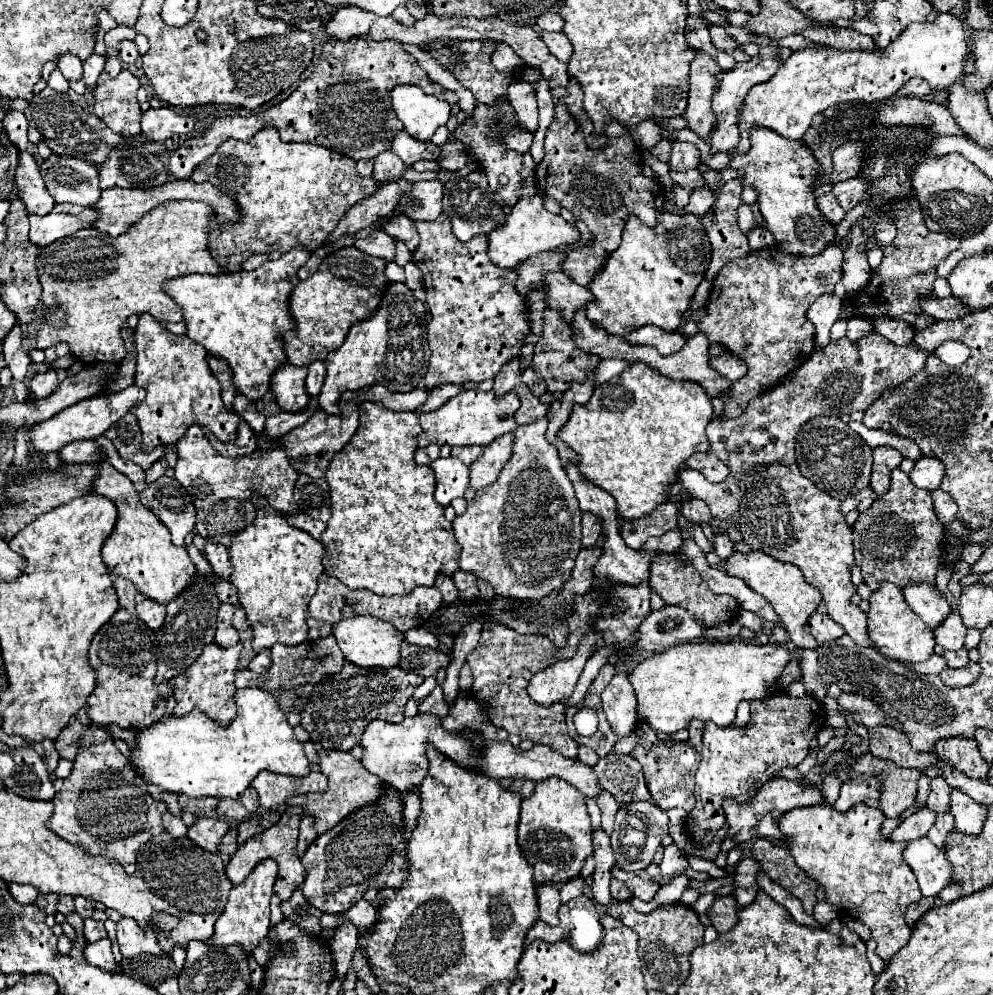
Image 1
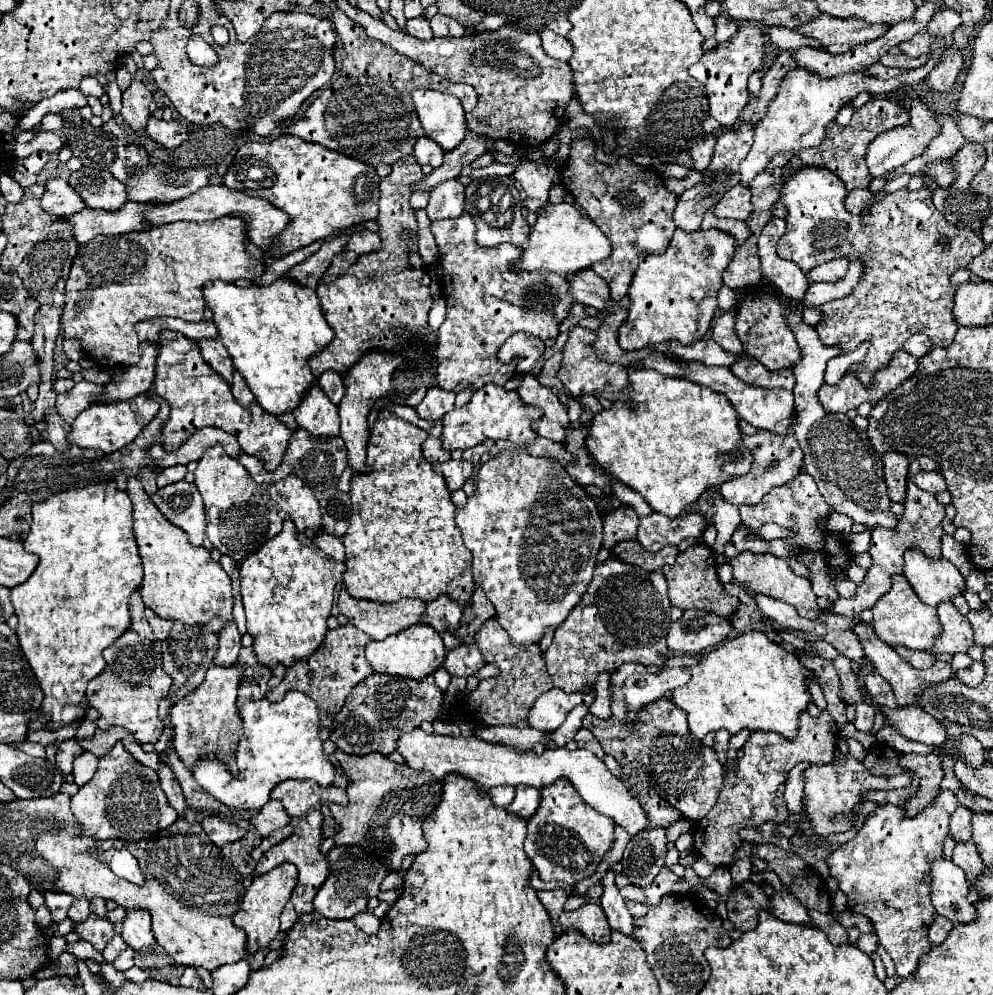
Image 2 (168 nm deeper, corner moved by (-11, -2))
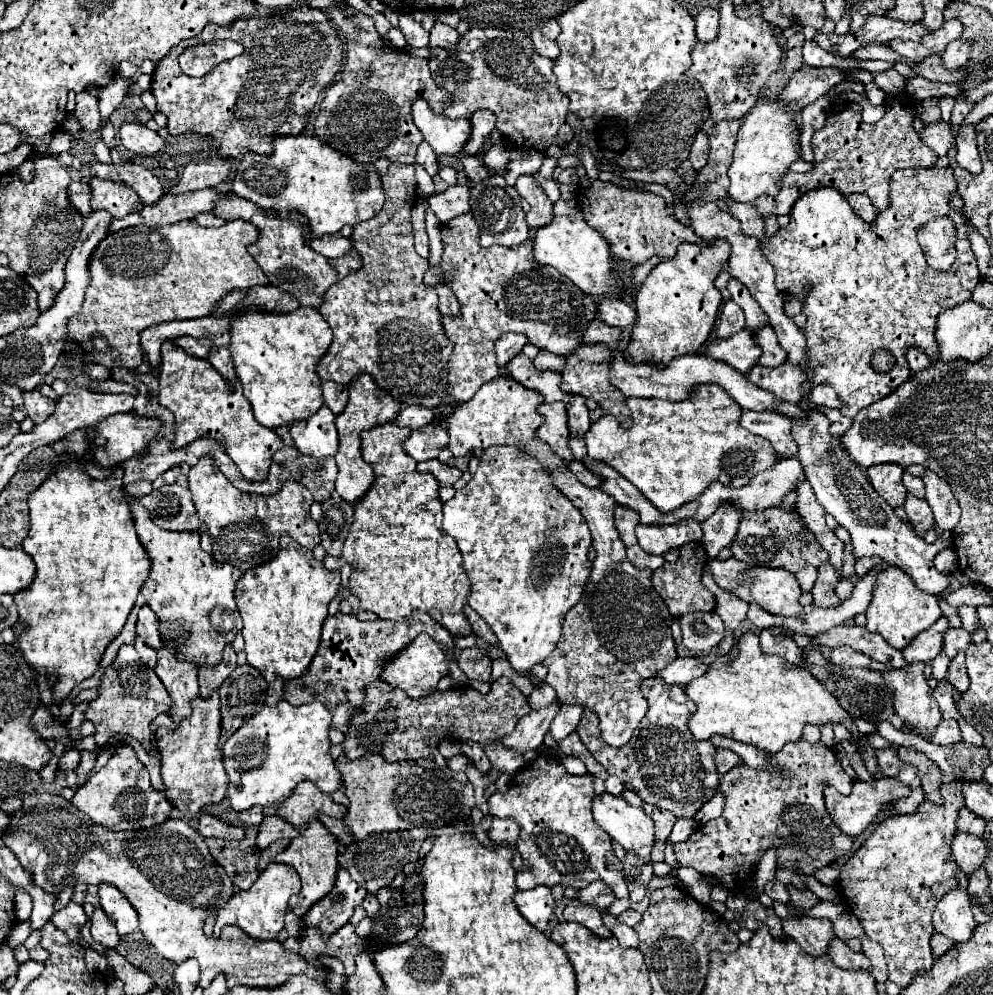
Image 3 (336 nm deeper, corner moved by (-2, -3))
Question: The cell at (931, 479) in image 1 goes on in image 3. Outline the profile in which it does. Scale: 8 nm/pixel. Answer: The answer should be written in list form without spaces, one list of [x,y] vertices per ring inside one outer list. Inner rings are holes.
[[[903,473],[903,485],[905,489],[915,495],[915,497],[925,497],[925,485],[923,485],[923,479],[921,477],[915,477],[911,473]]]

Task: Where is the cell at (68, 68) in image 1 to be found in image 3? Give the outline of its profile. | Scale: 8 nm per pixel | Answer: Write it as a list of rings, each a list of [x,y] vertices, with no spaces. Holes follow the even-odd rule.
[[[89,91],[77,93],[77,107],[73,117],[81,125],[83,131],[99,131],[101,129],[101,113],[99,113],[99,99],[93,97]]]

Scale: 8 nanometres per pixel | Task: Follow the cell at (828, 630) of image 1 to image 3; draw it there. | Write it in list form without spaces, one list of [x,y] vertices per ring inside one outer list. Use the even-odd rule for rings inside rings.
[[[843,645],[843,647],[837,647],[833,649],[831,653],[831,661],[835,665],[841,665],[841,667],[869,667],[871,665],[871,659],[859,651],[853,651],[851,647]]]

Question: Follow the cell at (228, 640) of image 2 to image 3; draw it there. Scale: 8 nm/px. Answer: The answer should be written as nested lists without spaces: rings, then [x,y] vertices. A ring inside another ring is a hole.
[[[233,647],[225,649],[221,665],[201,667],[199,669],[199,697],[207,699],[213,691],[217,691],[221,687],[221,681],[225,681],[233,673],[233,667],[237,667],[237,657]]]

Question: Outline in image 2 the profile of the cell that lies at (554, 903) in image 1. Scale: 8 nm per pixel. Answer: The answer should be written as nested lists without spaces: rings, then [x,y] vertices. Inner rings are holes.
[[[562,888],[542,890],[542,892],[538,892],[538,898],[540,898],[540,902],[544,904],[544,908],[548,910],[556,932],[560,934],[560,922],[558,922],[558,918],[560,918],[560,914],[564,912],[564,904],[566,904],[566,898],[568,898],[566,890],[562,890]]]

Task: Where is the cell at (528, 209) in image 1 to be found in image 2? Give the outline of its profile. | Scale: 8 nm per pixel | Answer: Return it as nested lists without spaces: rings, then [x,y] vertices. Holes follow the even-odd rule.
[[[548,204],[538,210],[538,220],[532,226],[528,248],[522,250],[522,258],[514,262],[514,270],[550,270],[562,276],[570,276],[582,268],[590,268],[590,264],[605,260],[610,256],[612,247],[602,230],[586,216],[578,212],[576,206],[570,204]]]

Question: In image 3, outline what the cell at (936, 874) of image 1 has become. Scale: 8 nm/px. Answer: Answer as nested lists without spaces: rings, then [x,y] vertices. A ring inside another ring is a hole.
[[[955,889],[941,897],[933,913],[935,931],[953,939],[955,943],[965,943],[971,939],[977,923],[971,913],[971,903],[967,891]]]

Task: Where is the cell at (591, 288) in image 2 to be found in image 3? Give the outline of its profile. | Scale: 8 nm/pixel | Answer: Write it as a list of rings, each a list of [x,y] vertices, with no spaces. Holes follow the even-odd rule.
[[[599,297],[599,317],[611,327],[621,327],[621,329],[631,329],[637,323],[637,313],[631,305],[625,301],[617,301],[611,297]]]

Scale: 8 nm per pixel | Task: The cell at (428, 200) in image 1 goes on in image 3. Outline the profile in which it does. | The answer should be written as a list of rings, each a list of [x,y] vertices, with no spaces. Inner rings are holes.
[[[457,183],[441,195],[431,195],[427,199],[427,205],[441,219],[441,223],[447,223],[449,219],[455,219],[455,215],[463,215],[471,211],[471,205],[469,205],[471,187],[473,187],[471,183],[465,183],[465,185]]]

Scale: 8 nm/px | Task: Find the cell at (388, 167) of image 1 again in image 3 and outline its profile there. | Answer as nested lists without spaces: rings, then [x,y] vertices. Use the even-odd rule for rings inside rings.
[[[391,163],[389,171],[381,177],[385,189],[383,209],[369,221],[357,223],[353,229],[353,247],[363,257],[363,267],[345,279],[337,281],[325,293],[325,301],[319,307],[319,313],[333,329],[333,343],[325,357],[317,365],[317,373],[323,381],[335,381],[341,385],[353,383],[353,379],[363,373],[371,375],[379,389],[393,395],[401,405],[419,405],[435,413],[435,419],[445,421],[449,413],[459,405],[449,397],[449,357],[453,343],[447,339],[445,329],[441,327],[439,297],[435,287],[423,283],[423,275],[429,267],[429,261],[419,257],[413,247],[413,225],[411,225],[411,207],[417,201],[415,169],[413,165]]]

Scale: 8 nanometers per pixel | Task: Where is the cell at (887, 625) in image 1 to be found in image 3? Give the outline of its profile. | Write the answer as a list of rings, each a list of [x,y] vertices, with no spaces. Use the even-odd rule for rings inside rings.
[[[885,567],[879,571],[875,589],[873,589],[873,601],[867,609],[867,629],[873,633],[879,633],[891,647],[901,649],[905,647],[917,633],[931,627],[943,613],[939,609],[937,597],[929,595],[925,591],[917,591],[917,585],[909,581],[909,575],[903,575],[899,567]]]

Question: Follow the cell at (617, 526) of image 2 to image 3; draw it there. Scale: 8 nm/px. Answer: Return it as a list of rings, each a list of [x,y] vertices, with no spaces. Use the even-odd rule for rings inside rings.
[[[621,505],[615,507],[615,527],[617,527],[617,531],[627,547],[637,543],[637,537],[635,537],[637,525],[639,525],[639,515],[633,509],[621,507]]]

